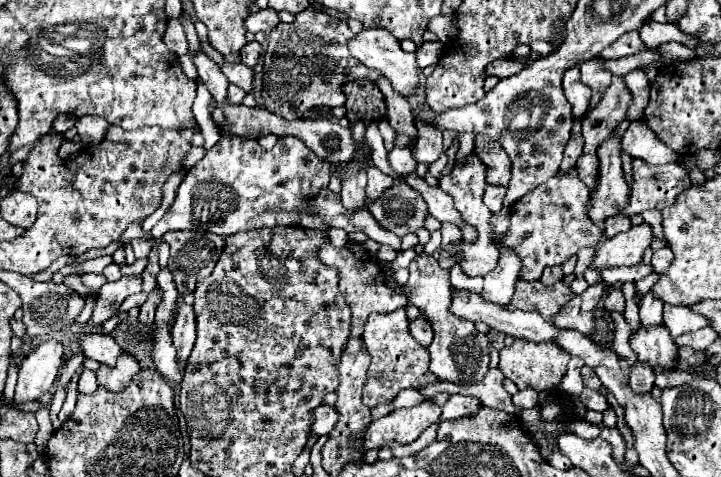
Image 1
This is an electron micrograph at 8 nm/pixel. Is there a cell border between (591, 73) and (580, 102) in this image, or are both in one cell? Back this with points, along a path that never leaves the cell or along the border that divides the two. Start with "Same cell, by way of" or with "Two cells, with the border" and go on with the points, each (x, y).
Two cells, with the border (581, 65), (582, 82), (590, 86), (590, 88), (592, 89), (592, 99), (590, 102), (590, 106), (592, 106), (592, 109)

